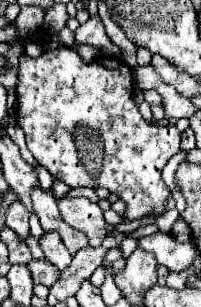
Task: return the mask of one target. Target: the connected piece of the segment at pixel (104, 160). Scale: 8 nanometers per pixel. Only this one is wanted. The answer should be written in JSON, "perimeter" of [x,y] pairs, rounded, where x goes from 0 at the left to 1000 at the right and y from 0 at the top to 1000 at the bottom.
{"perimeter":[[[323,150],[234,163],[194,189],[104,189],[95,208],[85,397],[124,430],[134,482],[174,521],[333,606],[512,606],[582,632],[632,671],[612,691],[622,723],[811,697],[851,619],[811,593],[801,554],[831,521],[900,489],[900,430],[851,404],[771,410],[692,371],[662,332],[662,248],[642,215],[592,189],[493,189],[433,208],[363,156]]]}

